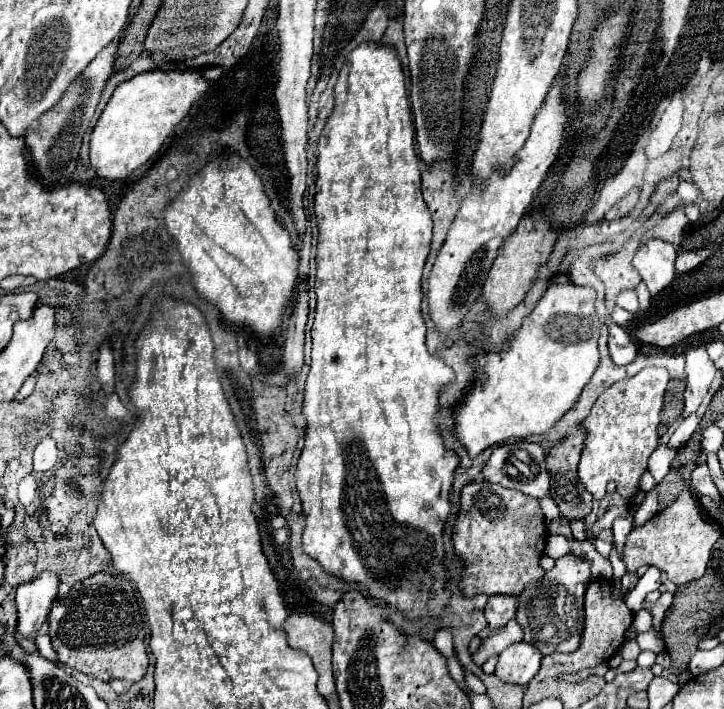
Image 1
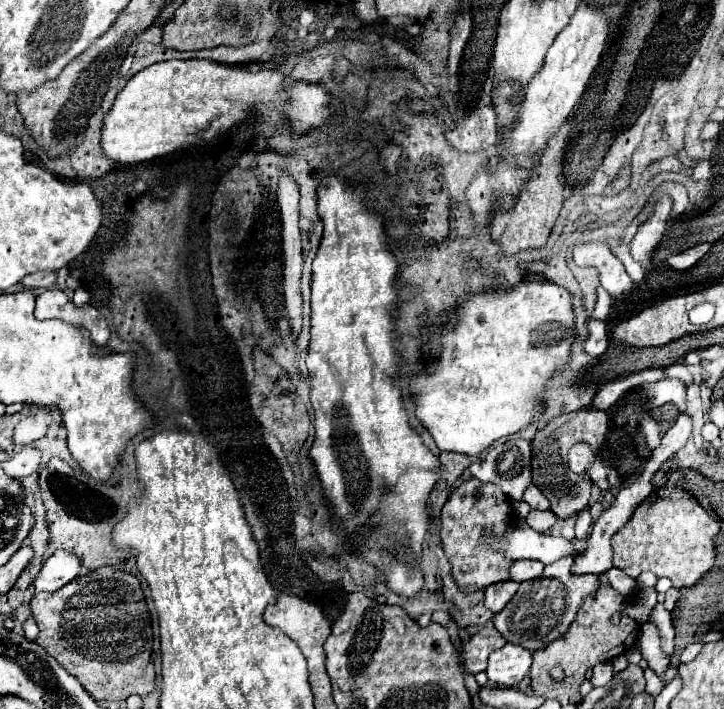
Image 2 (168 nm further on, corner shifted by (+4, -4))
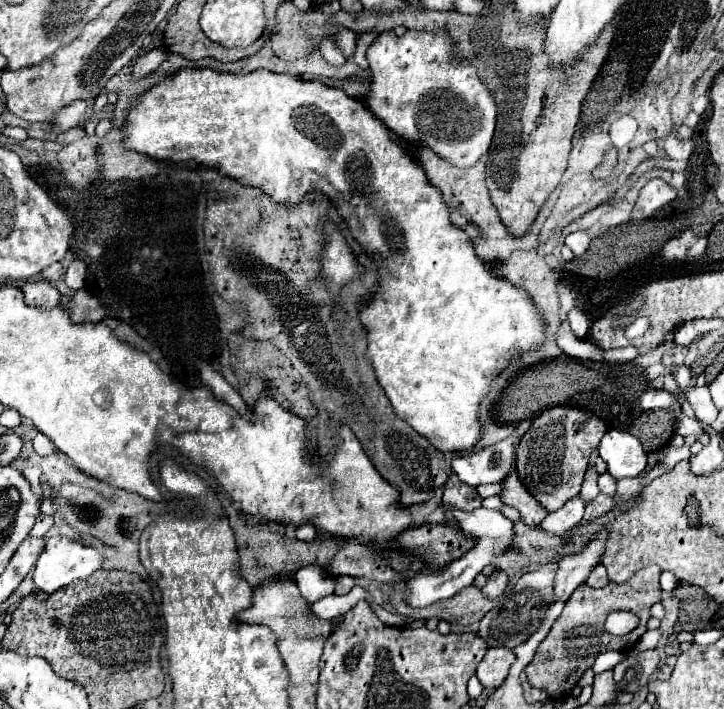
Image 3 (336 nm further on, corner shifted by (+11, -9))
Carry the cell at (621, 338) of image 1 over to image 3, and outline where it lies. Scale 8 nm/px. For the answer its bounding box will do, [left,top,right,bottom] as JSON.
[558,326,604,360]

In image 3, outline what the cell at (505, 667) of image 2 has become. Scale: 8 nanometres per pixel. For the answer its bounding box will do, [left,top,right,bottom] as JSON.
[476,648,516,688]

